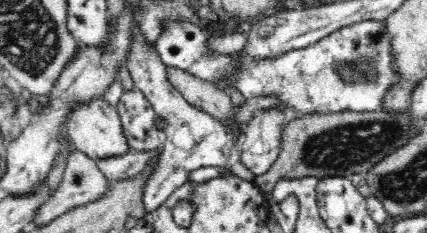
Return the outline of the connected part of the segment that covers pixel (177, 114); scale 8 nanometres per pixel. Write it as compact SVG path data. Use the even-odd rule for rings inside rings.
M138 20L129 26L129 39L132 44L128 50L126 67L131 74L135 89L149 100L157 117L165 119L167 123L165 147L159 156L157 166L151 172L152 176L144 183L143 209L145 209L145 214L149 216L154 210L157 210L179 186L189 181L190 172L203 168L203 166L220 166L238 178L254 182L256 175L247 170L240 161L239 138L243 135L241 134L242 124L249 123L258 111L272 107L282 109L281 101L277 97L263 96L249 99L242 108L235 108L235 123L239 125L239 130L226 126L223 122L214 120L209 114L189 105L181 93L171 85L167 66L163 63L156 45L151 45L140 32Z

